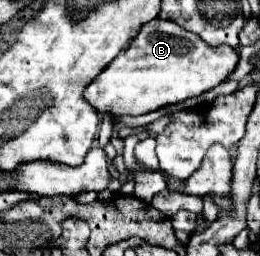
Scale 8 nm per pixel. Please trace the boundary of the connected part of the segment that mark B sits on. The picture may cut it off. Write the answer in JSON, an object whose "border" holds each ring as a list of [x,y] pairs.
{"border":[[[152,19],[132,37],[130,47],[102,69],[102,73],[84,89],[84,99],[100,115],[146,115],[166,105],[196,97],[222,81],[234,71],[238,53],[230,45],[206,45],[196,33],[190,33],[168,19]]]}

